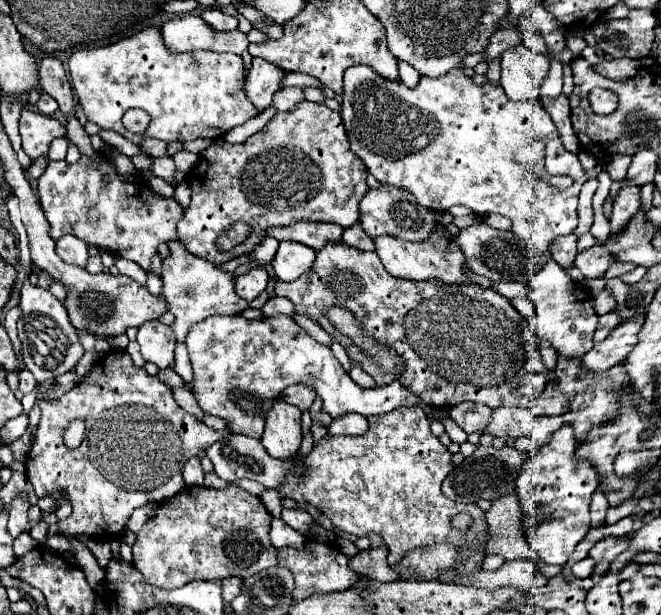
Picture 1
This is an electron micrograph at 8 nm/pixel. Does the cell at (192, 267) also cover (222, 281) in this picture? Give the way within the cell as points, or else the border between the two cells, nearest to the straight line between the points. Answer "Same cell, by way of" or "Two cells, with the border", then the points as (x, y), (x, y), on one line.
Same cell, by way of (221, 279)

